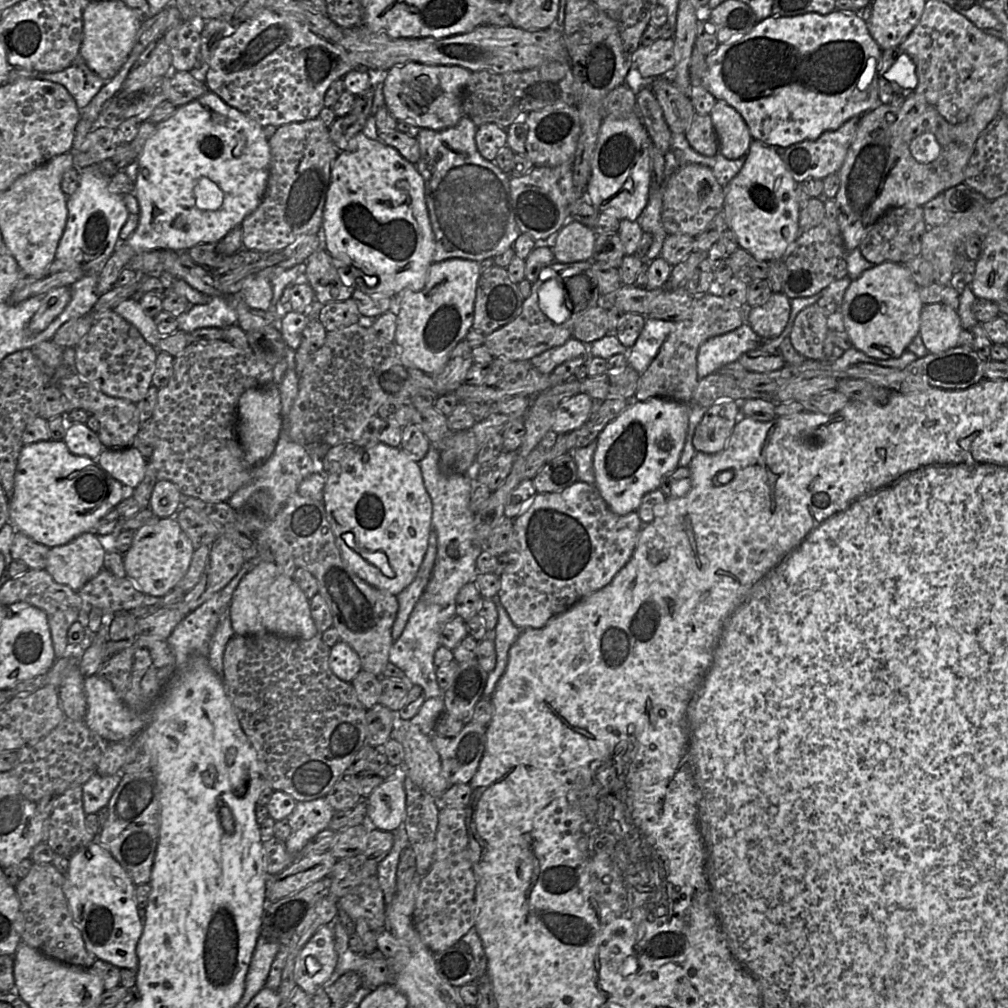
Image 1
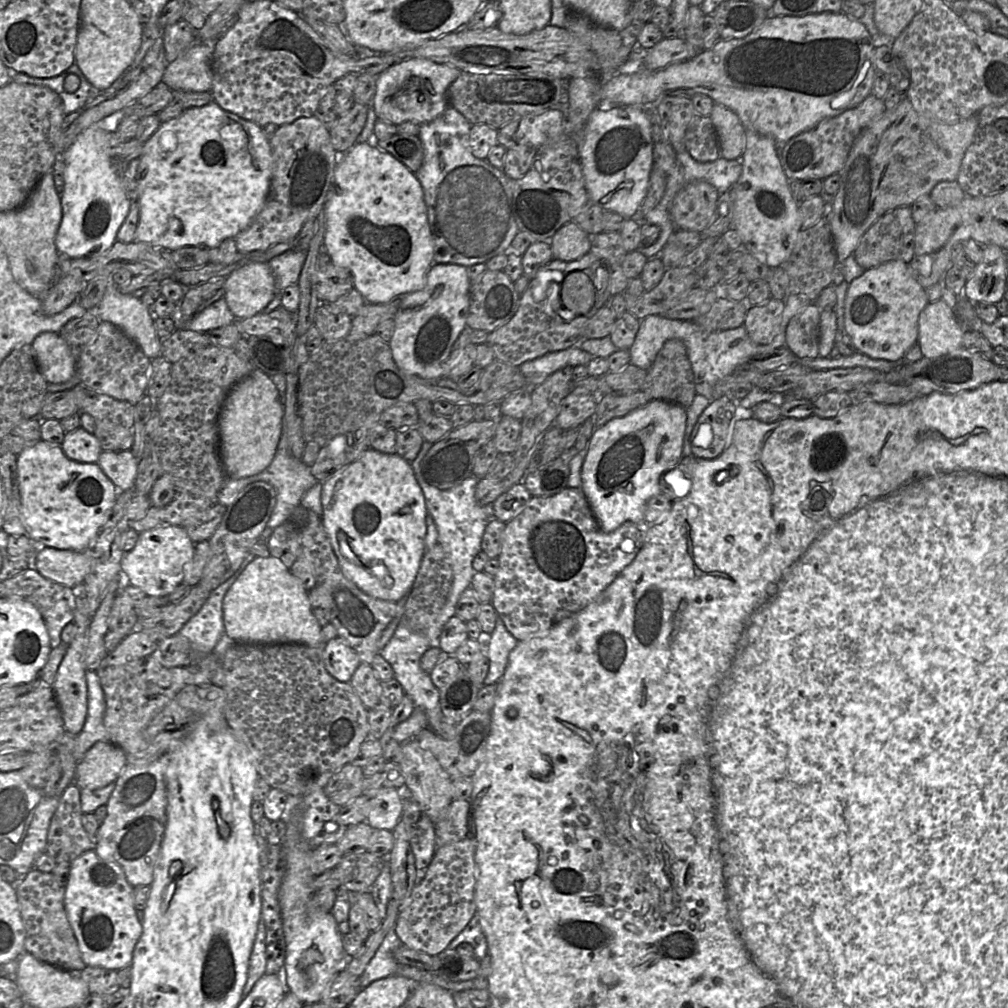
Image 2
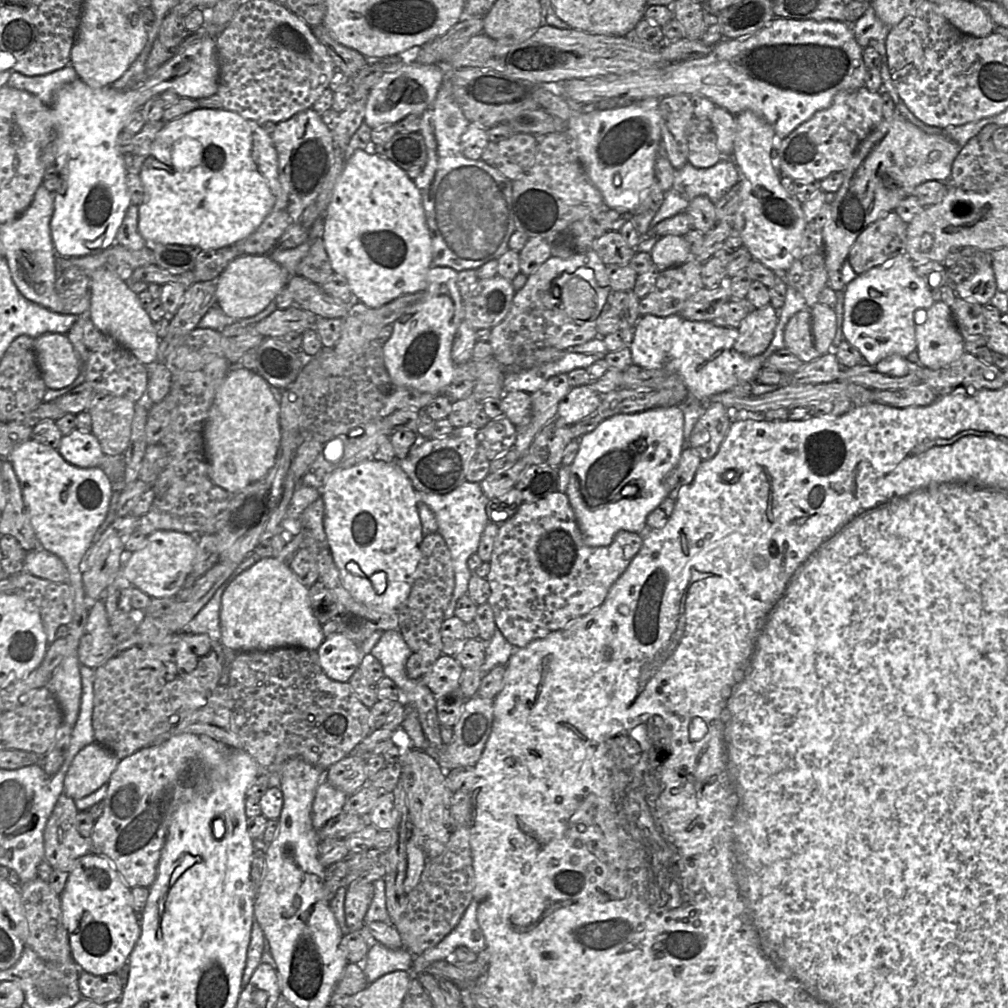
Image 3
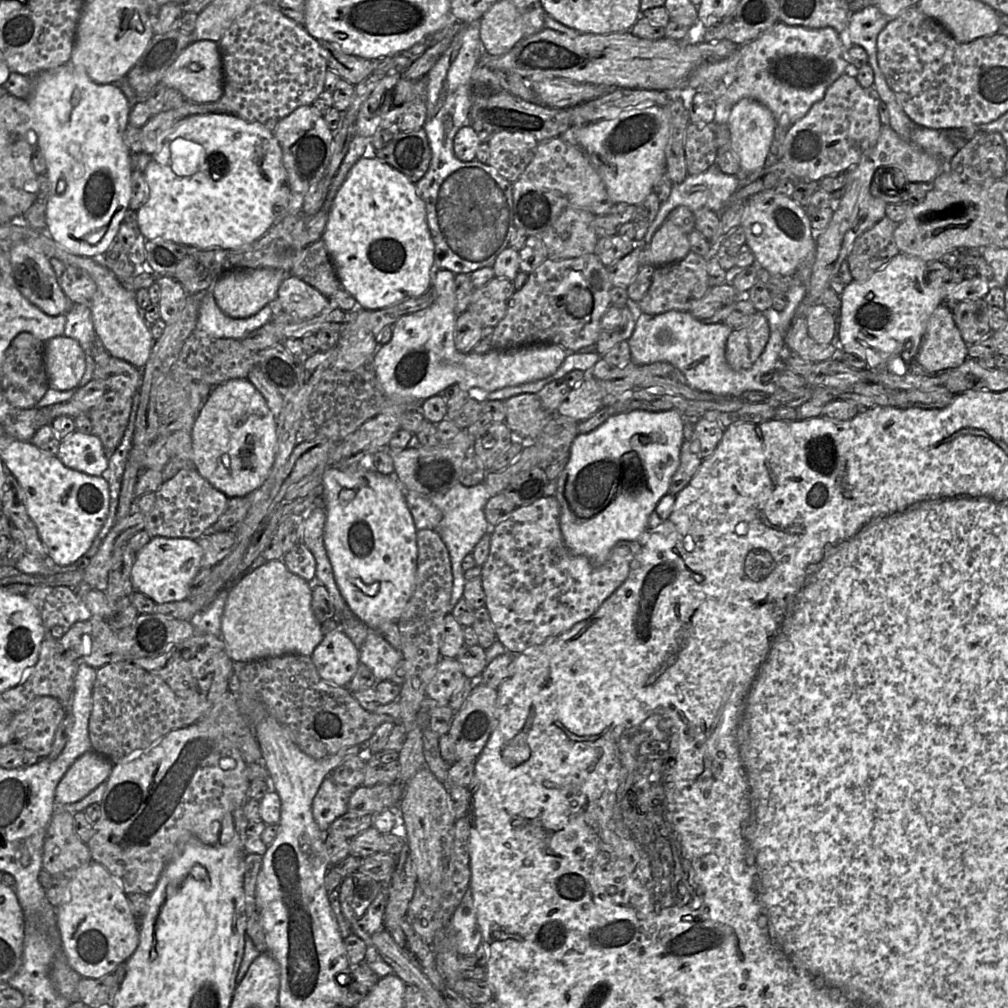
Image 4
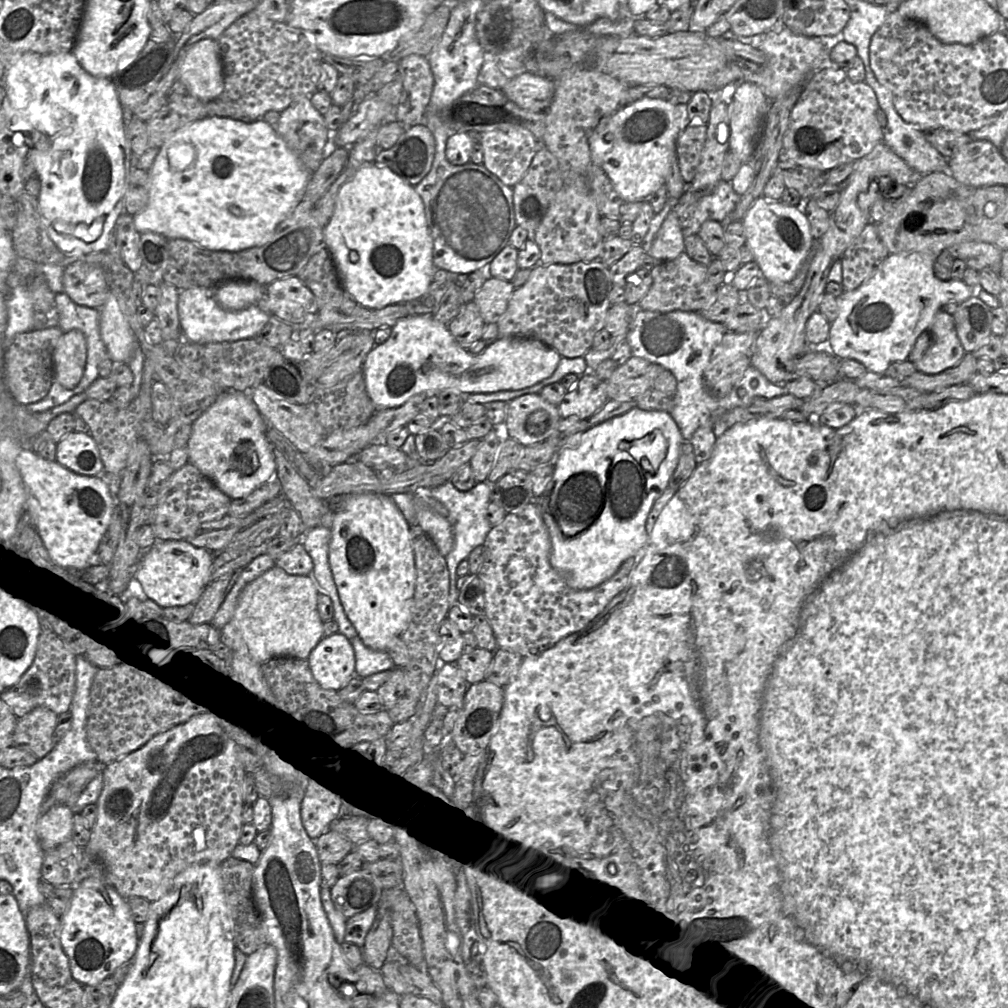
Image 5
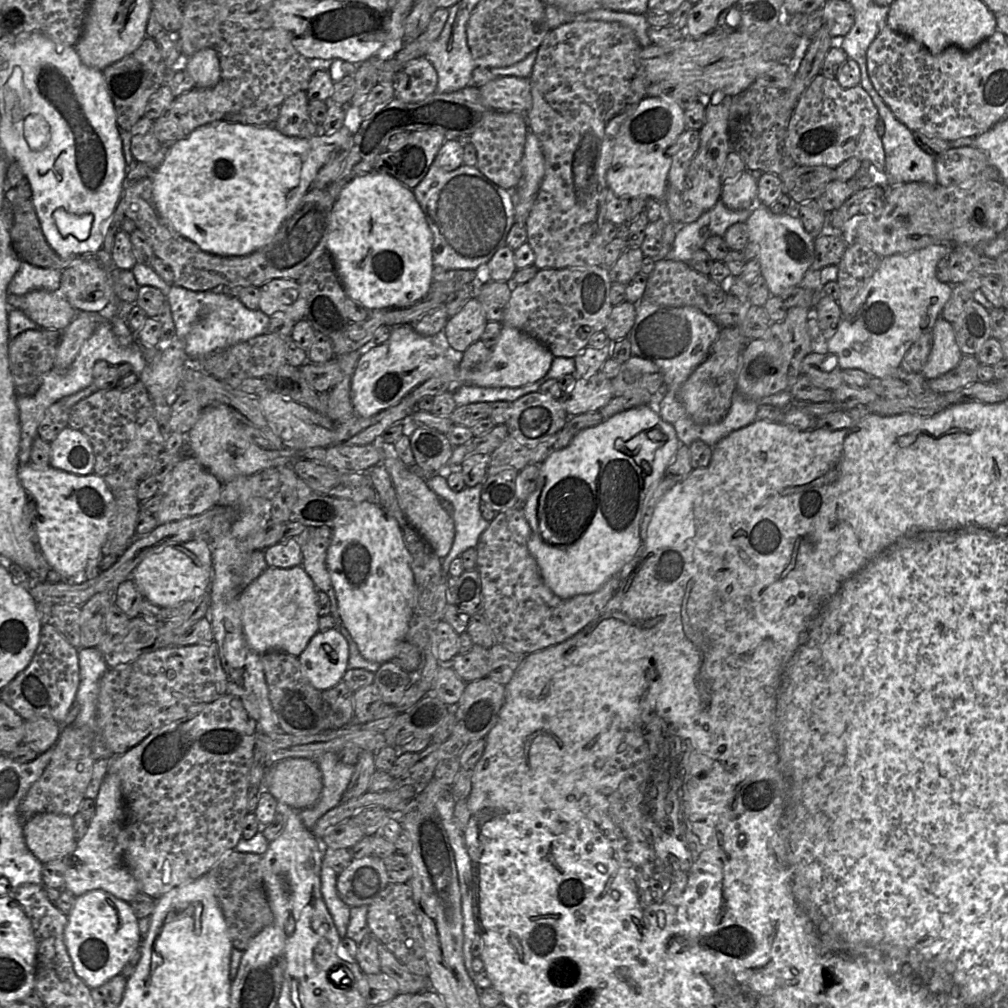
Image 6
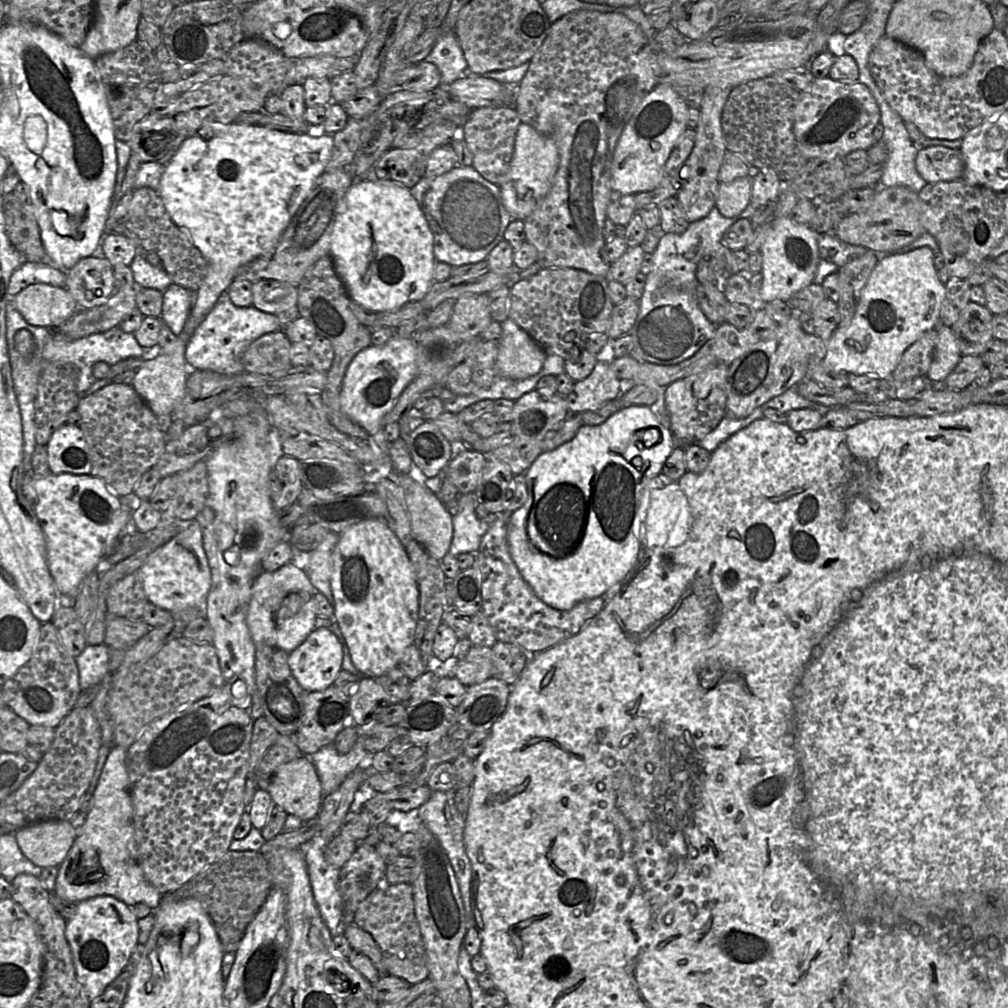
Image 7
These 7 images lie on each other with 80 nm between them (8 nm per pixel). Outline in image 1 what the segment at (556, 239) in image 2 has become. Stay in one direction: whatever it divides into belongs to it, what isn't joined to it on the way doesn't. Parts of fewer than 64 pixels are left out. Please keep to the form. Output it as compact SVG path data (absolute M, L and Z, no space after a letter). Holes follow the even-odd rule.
M575 220L567 221L550 242L556 261L572 263L589 260L596 236L592 228Z

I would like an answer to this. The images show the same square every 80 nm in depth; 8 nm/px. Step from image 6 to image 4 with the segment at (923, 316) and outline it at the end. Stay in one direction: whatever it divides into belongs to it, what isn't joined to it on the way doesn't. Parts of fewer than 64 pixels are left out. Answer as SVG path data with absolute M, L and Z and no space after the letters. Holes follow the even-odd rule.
M903 253L893 257L883 268L875 272L865 282L852 281L841 296L839 313L839 344L846 351L862 356L867 369L874 370L891 358L914 361L922 343L928 320L934 309L946 300L962 302L983 299L992 287L992 283L976 276L960 282L930 283L925 277L926 262Z

